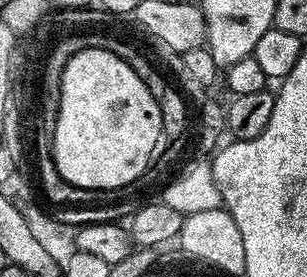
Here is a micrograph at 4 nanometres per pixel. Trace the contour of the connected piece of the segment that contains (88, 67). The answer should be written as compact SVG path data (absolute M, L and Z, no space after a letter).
M90 47L87 50L78 52L68 60L67 66L61 75L62 83L60 84L59 90L59 114L56 120L55 134L52 143L52 150L54 150L54 152L52 151L52 160L60 172L60 176L80 188L92 188L93 190L96 188L104 188L105 190L114 190L117 184L126 182L126 179L138 174L139 170L142 169L142 165L145 165L151 146L155 146L156 143L163 141L160 102L153 98L152 93L148 92L147 85L144 84L144 81L140 80L139 76L136 76L132 68L129 67L129 64L110 50Z

